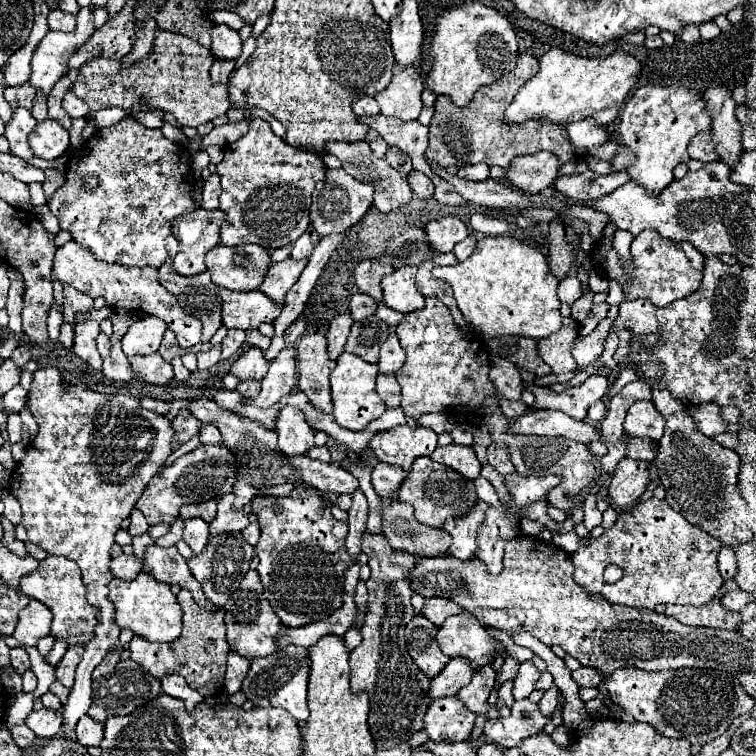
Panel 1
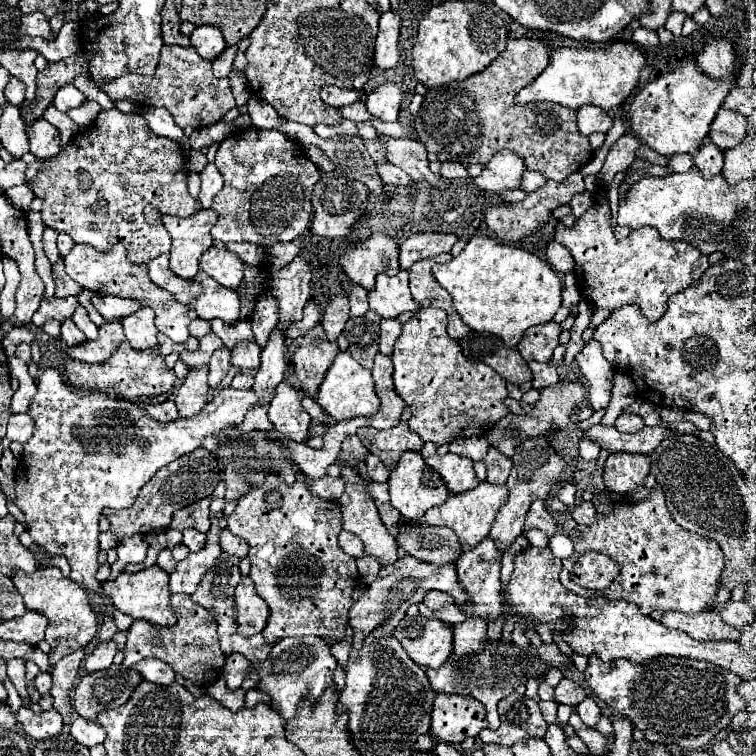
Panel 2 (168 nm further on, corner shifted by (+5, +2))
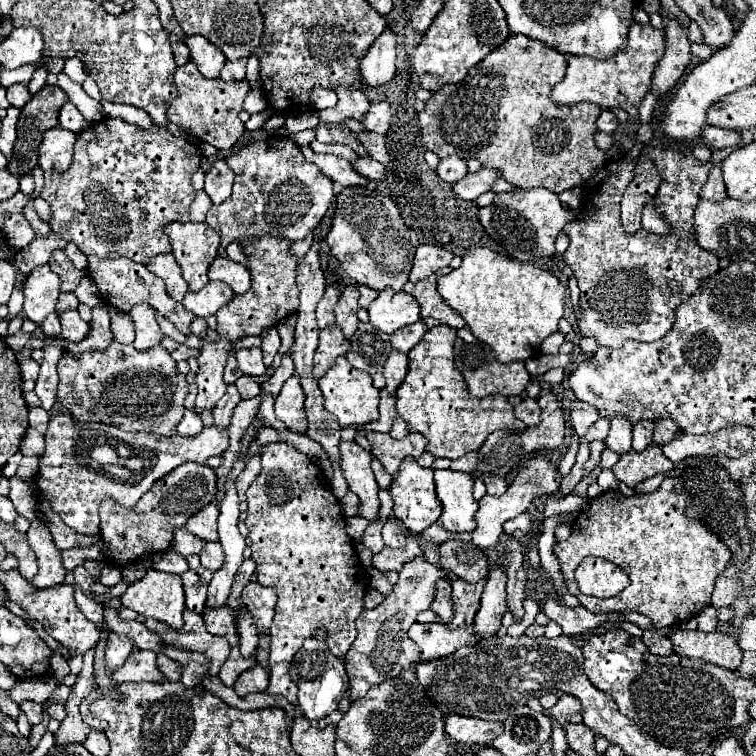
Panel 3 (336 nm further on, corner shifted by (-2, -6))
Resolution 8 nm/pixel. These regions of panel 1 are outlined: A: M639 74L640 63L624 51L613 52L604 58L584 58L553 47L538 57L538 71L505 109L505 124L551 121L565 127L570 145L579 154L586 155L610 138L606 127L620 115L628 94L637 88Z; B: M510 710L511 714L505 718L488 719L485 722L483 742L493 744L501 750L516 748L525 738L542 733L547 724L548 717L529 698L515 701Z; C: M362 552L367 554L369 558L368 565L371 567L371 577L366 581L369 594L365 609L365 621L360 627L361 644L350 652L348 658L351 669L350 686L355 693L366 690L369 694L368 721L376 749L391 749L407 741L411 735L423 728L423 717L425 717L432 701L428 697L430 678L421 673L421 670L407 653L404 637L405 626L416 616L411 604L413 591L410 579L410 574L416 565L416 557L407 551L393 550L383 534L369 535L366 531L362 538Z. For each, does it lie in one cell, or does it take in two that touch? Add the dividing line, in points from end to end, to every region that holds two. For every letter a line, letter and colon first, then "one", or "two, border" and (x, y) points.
A: two, border (564, 126), (571, 121), (591, 117), (599, 125), (605, 127)
B: one
C: one

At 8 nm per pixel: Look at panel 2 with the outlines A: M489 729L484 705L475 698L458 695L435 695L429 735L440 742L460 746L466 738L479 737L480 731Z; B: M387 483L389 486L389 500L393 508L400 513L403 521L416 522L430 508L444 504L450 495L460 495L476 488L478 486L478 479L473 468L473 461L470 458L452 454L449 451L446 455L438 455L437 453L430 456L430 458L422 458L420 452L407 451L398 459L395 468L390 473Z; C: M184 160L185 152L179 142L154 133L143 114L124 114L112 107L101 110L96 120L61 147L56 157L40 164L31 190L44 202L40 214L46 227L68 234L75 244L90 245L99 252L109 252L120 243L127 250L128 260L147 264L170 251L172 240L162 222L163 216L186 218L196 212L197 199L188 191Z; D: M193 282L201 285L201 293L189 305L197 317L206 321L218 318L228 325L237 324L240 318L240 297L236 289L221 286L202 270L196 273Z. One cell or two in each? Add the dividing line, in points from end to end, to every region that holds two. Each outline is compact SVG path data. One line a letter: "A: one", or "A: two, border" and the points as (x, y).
A: one
B: two, border (425, 458), (425, 462), (441, 479), (451, 494)
C: one
D: one

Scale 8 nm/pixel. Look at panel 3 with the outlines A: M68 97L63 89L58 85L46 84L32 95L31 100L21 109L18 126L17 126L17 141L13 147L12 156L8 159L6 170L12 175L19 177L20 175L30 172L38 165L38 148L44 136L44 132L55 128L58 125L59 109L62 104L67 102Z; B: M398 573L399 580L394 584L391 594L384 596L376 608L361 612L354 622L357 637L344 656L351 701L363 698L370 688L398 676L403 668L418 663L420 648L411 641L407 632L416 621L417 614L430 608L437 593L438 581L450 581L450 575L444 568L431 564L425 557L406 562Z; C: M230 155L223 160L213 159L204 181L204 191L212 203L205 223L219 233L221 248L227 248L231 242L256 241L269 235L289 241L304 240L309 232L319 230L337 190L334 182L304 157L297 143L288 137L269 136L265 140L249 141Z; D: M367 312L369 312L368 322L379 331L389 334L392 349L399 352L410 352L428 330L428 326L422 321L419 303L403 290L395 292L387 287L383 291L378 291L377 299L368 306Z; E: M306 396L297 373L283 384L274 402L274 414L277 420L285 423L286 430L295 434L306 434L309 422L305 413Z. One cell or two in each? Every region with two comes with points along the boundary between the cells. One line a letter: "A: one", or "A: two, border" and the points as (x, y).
A: one
B: one
C: two, border (224, 159), (226, 165), (233, 172), (231, 193), (223, 201), (212, 205)
D: two, border (421, 319), (419, 318), (414, 323), (399, 327), (390, 335)
E: one

